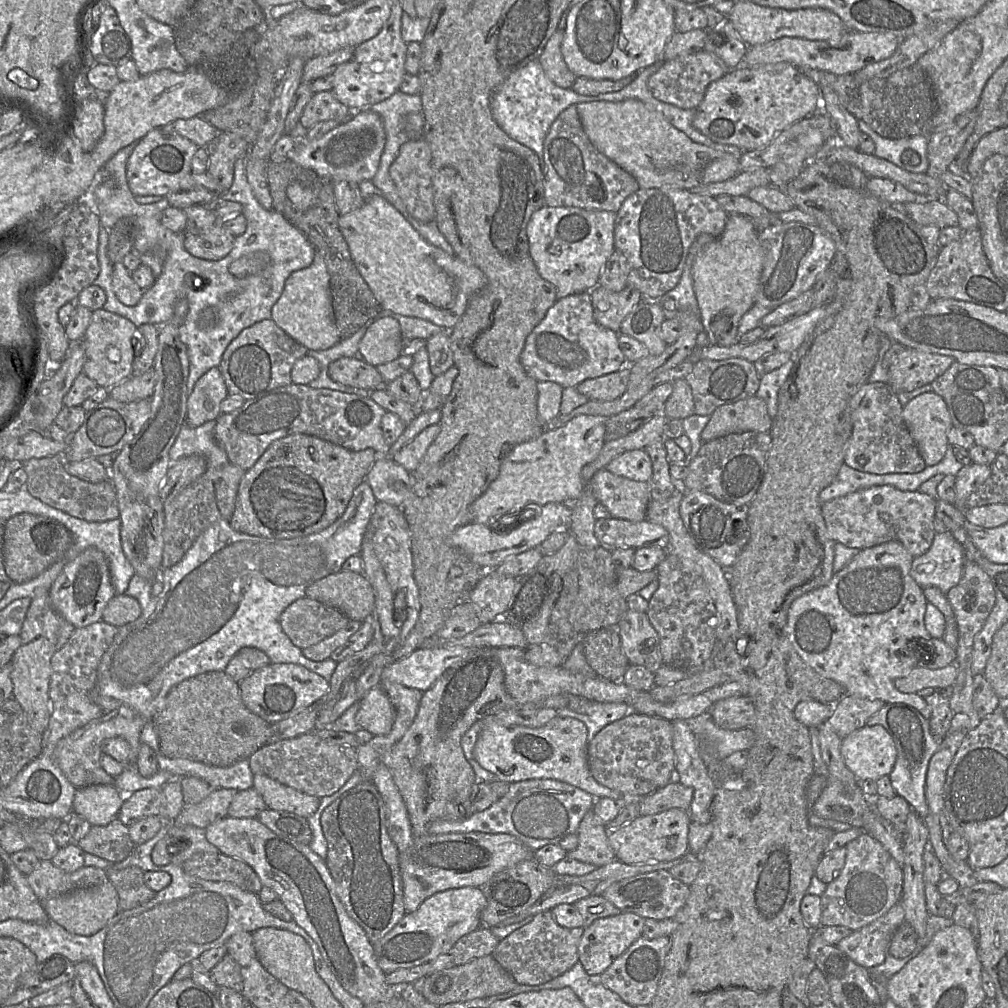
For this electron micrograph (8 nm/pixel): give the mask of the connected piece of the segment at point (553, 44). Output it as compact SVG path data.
M557 29L549 38L543 52L539 56L547 76L562 88L571 88L577 76L568 68L561 51L564 29Z

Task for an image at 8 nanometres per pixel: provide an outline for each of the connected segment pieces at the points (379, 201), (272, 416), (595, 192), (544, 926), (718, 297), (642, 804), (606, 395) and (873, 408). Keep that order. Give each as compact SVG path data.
M374 195L358 209L339 217L339 228L352 260L382 309L395 314L428 320L451 330L464 314L473 294L482 289L487 278L477 267L426 241L404 216L382 195Z
M292 382L247 400L230 413L221 413L215 420L214 437L225 450L229 462L244 470L250 469L273 442L298 433L316 436L353 451L371 448L378 455L388 455L391 445L385 441L381 430L385 412L371 397Z
M576 104L563 110L544 139L544 197L549 207L618 212L624 200L640 189L637 180L604 154L588 138Z
M545 911L499 941L491 956L516 980L518 984L539 985L548 982L578 962L578 945L584 928L565 928L556 923L553 914Z
M728 214L722 234L713 237L694 261L691 269L693 289L710 345L731 346L736 343L740 320L755 303L765 260L759 232L752 219Z
M673 780L666 786L639 800L639 814L654 815L669 809L688 811L693 798L693 789Z
M625 365L618 371L583 381L577 390L589 400L612 401L626 391L629 375L630 365Z
M866 382L850 400L852 434L844 463L856 470L873 473L918 473L926 464L903 419L903 406L885 382Z

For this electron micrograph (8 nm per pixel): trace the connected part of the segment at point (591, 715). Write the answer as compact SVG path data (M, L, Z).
M571 697L569 708L556 710L561 717L571 717L584 723L587 728L588 743L608 724L629 714L630 707L625 703L596 702L582 697Z

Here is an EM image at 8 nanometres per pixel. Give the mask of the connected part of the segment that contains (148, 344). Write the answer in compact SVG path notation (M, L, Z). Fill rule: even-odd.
M142 324L137 327L133 336L135 357L132 365L132 376L140 376L153 368L159 346L158 335L157 325Z

